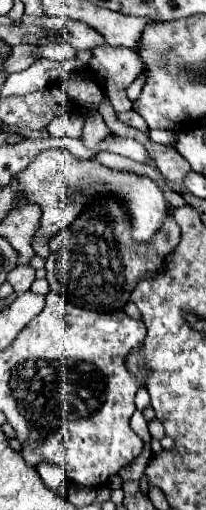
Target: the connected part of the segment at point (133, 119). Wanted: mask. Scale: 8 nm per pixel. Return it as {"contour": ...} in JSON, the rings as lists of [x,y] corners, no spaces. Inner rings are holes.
{"contour":[[[128,113],[128,115],[120,115],[120,119],[124,121],[124,123],[128,123],[128,125],[132,125],[132,127],[136,127],[136,129],[140,129],[140,131],[144,131],[144,133],[148,133],[148,127],[146,127],[146,121],[138,115],[138,113]]]}

